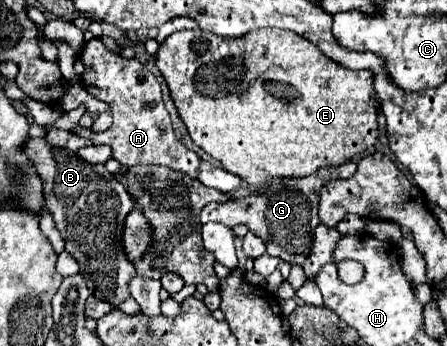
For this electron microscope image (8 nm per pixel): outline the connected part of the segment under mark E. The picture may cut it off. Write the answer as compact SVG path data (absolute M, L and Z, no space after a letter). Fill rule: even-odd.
M201 28L195 30L179 30L175 34L171 34L161 46L159 52L155 56L155 64L161 70L161 74L165 76L165 82L171 90L171 98L179 110L181 120L185 122L191 140L201 146L209 156L213 156L215 160L219 160L223 164L223 168L231 174L237 174L241 180L249 182L249 184L265 184L271 178L303 178L311 172L315 172L321 166L337 166L347 162L349 158L361 154L367 148L373 148L375 140L377 140L377 100L375 100L375 92L373 92L373 76L367 70L349 70L343 68L339 64L335 64L331 58L327 58L315 44L311 44L309 40L301 38L295 32L279 32L273 28L261 28L255 32L249 32L247 36L239 38L239 40L223 40L221 36L215 36L213 32L203 32Z

